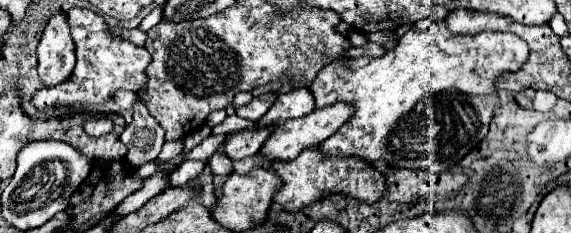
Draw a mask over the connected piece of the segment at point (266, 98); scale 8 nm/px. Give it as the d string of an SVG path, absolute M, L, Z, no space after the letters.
M268 92L254 97L250 103L236 108L235 112L242 118L258 121L258 119L267 113L268 109L274 104L277 97L277 92Z

